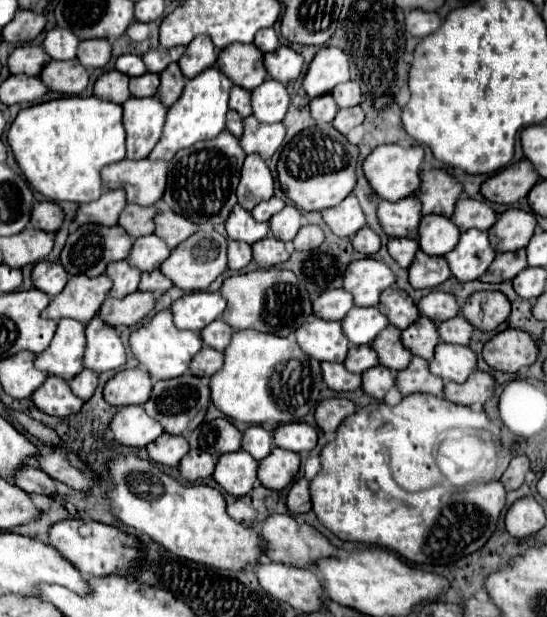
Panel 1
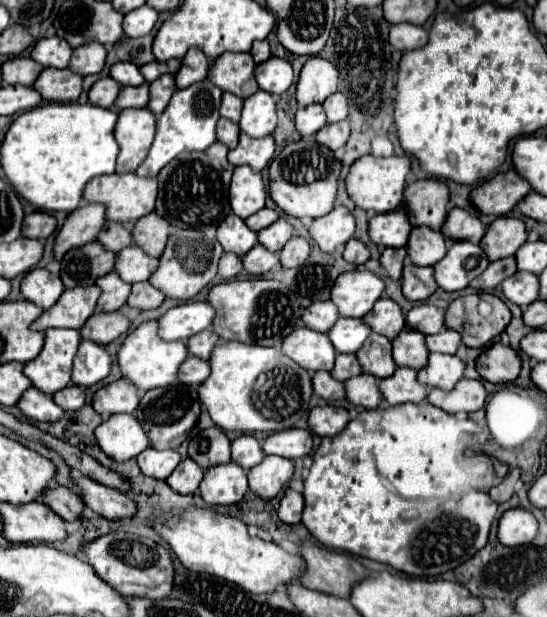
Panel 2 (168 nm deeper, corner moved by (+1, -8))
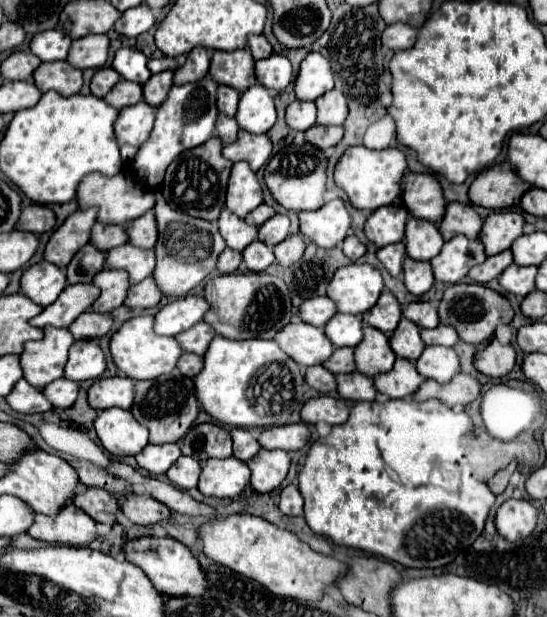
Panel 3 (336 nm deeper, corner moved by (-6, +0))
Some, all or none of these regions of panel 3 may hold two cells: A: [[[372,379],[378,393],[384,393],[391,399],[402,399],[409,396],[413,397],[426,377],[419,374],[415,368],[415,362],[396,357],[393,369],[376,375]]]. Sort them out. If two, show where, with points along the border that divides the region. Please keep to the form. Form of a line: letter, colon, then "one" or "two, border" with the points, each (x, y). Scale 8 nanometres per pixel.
A: one

